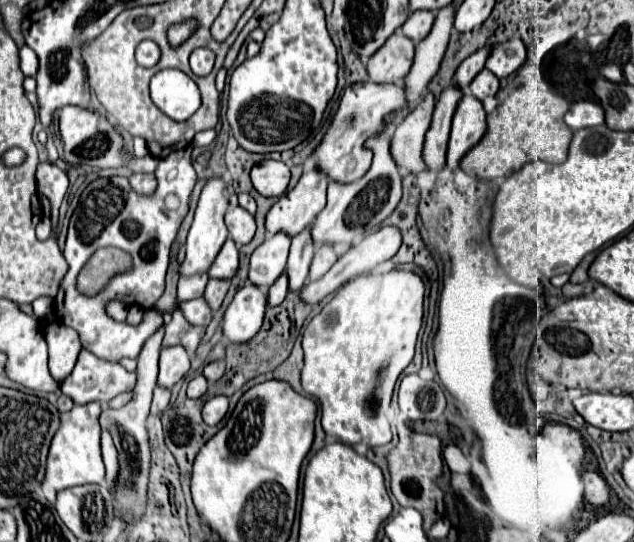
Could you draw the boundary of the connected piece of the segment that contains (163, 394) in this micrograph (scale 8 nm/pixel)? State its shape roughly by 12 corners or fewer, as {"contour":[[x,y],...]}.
{"contour":[[154,389],[152,415],[162,413],[170,403],[170,389]]}

